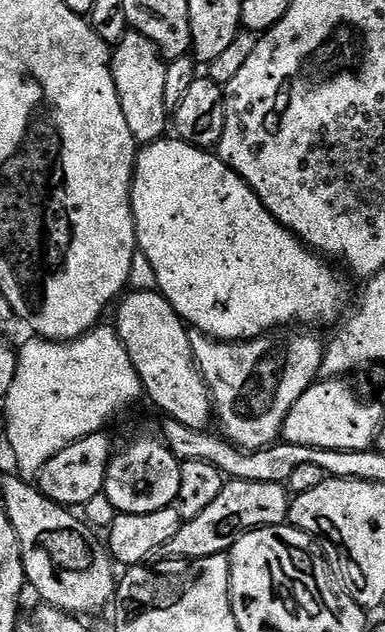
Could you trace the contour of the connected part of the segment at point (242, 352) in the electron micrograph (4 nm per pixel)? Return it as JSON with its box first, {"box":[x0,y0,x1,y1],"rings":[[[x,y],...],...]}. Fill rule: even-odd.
{"box":[191,328,325,451],"rings":[[[280,328],[249,342],[217,342],[199,332],[191,335],[192,354],[212,391],[219,429],[229,442],[245,451],[262,450],[281,437],[290,408],[320,373],[325,343],[308,330],[311,329]]]}

